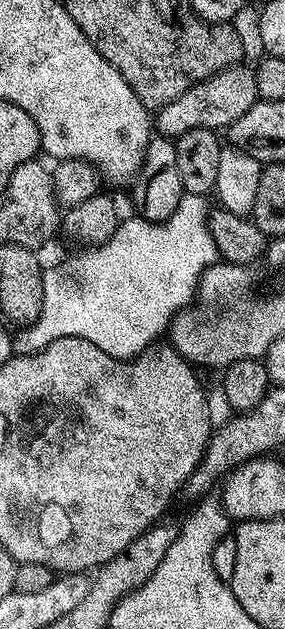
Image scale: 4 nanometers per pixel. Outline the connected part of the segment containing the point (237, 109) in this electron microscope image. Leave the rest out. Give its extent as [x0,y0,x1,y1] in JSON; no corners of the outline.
[156,67,259,139]

